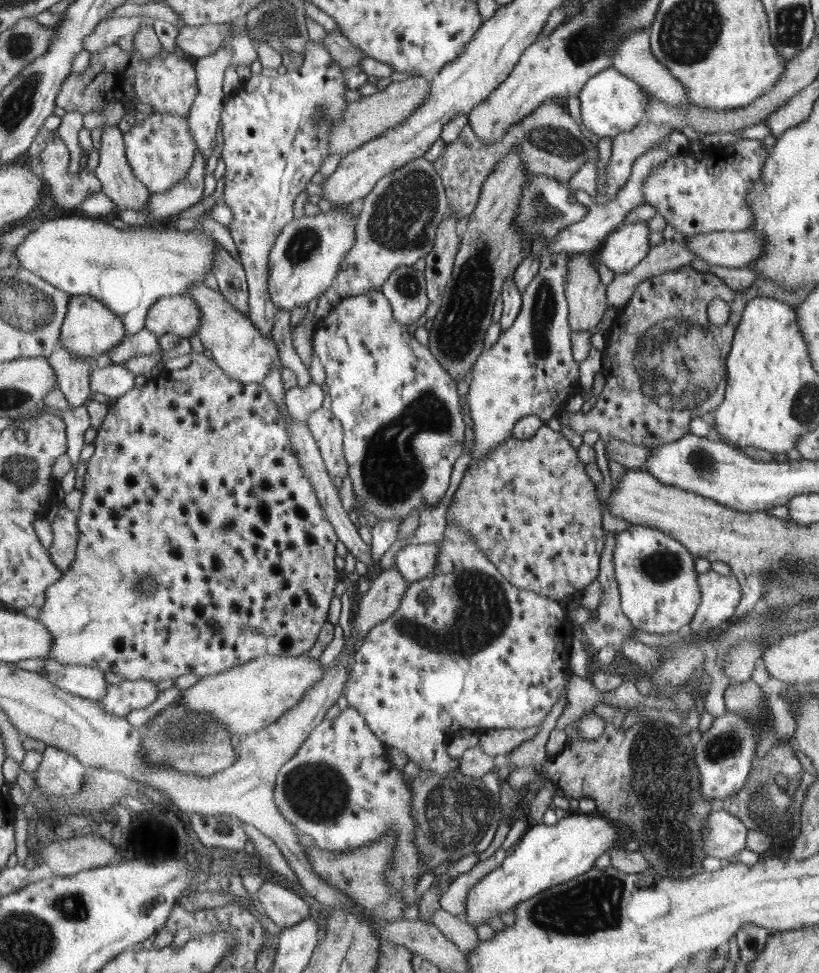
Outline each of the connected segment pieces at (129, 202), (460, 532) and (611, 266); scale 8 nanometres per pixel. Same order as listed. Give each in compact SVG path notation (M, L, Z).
M104 124L101 135L101 147L99 150L99 164L95 170L95 176L102 184L102 192L116 204L118 212L124 210L144 210L148 208L150 196L148 188L138 180L126 158L123 133L117 126Z
M448 521L445 528L444 540L439 544L434 573L411 583L398 609L385 621L369 630L368 635L363 638L362 645L356 651L352 672L345 682L344 692L348 704L354 710L358 710L362 718L365 718L370 730L373 730L374 734L387 746L404 752L410 761L416 763L424 771L448 775L459 769L460 765L459 760L452 760L450 754L446 752L446 746L450 744L450 734L454 734L454 730L521 731L538 726L546 718L546 714L558 702L560 692L564 692L569 686L570 670L566 664L566 650L568 650L568 640L572 640L570 629L574 628L574 625L571 620L566 620L566 614L560 608L559 601L550 600L533 590L524 590L510 583L509 579L497 569L494 562L478 547L473 536L458 525L458 521L454 523Z
M648 222L626 223L602 242L598 262L614 275L629 274L650 251Z

